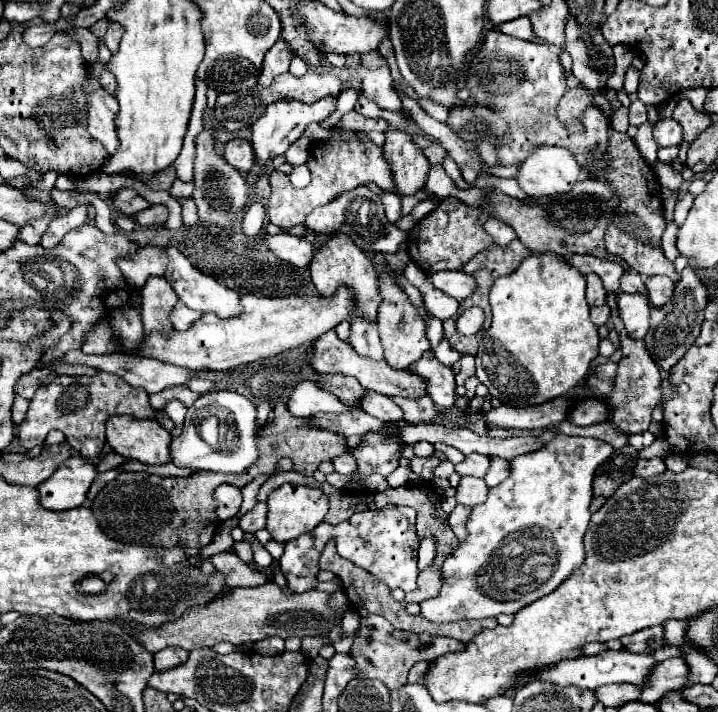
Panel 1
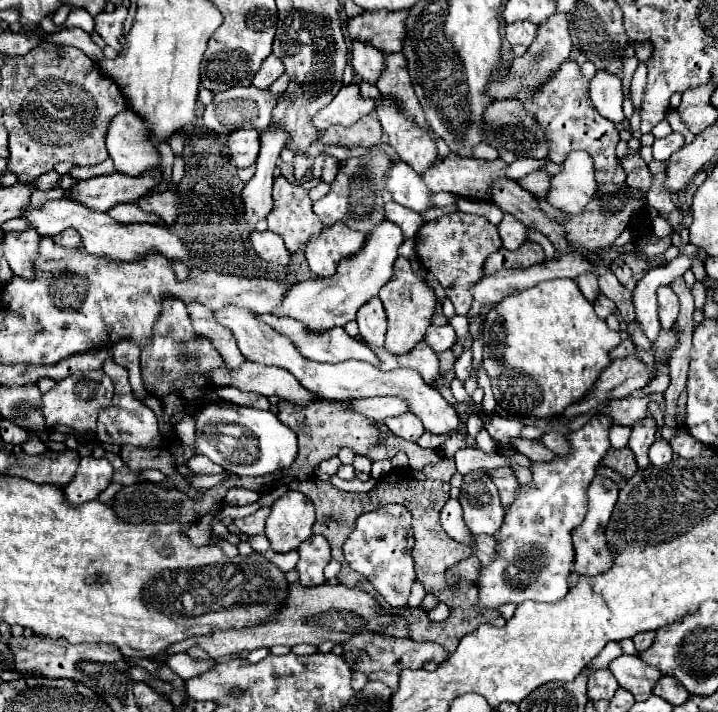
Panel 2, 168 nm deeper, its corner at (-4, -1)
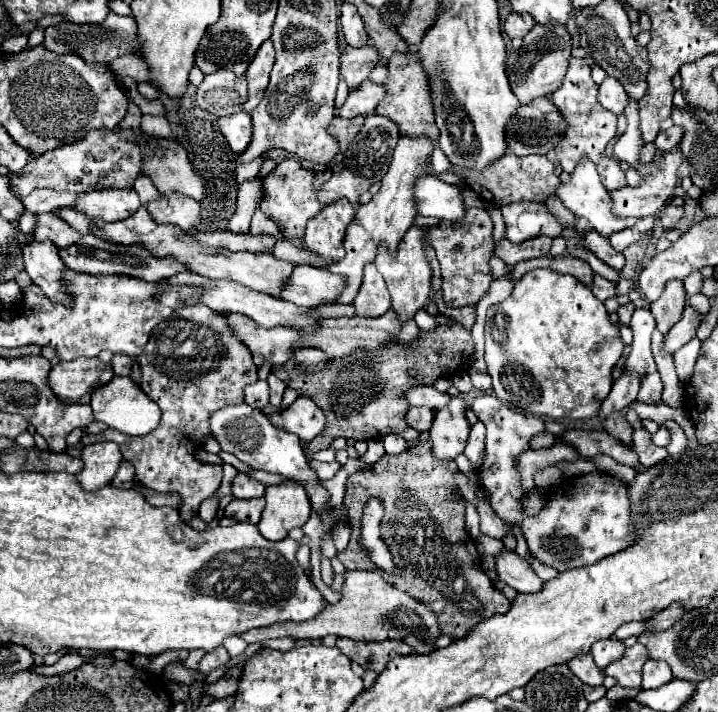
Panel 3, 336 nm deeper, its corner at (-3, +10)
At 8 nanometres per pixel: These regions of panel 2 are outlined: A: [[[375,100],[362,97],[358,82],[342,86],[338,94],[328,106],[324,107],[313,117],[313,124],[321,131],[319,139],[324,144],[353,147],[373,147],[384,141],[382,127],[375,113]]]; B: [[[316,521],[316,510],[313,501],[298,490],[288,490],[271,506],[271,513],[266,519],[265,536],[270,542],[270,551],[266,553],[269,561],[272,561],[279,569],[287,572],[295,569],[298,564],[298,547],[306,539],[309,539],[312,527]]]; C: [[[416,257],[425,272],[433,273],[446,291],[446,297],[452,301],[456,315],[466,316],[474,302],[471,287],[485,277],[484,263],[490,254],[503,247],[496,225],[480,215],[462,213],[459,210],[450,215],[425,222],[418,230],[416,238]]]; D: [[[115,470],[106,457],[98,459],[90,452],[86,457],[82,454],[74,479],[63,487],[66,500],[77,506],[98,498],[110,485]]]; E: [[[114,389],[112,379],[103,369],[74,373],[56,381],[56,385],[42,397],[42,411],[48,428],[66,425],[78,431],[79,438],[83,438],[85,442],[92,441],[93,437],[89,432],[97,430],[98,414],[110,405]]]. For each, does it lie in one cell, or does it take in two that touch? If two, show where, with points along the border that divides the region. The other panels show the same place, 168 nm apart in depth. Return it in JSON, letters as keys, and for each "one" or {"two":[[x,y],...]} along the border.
{"A":{"two":[[374,110],[352,125],[333,124],[321,132]]},"B":{"two":[[297,550],[293,548],[286,552],[270,551]]},"C":"one","D":"one","E":"one"}

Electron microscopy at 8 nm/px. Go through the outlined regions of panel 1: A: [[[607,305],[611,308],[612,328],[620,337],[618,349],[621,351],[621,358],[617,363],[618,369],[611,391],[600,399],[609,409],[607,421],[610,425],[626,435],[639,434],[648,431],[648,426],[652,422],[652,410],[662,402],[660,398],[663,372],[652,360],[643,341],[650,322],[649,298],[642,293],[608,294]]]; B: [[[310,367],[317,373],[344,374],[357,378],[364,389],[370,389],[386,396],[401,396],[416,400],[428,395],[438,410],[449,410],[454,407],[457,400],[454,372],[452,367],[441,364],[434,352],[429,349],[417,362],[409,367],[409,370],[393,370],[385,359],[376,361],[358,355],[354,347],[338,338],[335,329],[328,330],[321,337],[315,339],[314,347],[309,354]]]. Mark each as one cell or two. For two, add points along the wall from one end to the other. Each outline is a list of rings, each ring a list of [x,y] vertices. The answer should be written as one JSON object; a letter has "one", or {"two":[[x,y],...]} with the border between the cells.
{"A":{"two":[[617,295],[615,299],[617,316],[625,332],[634,339],[642,339]]},"B":{"two":[[408,371],[416,373],[425,382],[427,394]]}}

